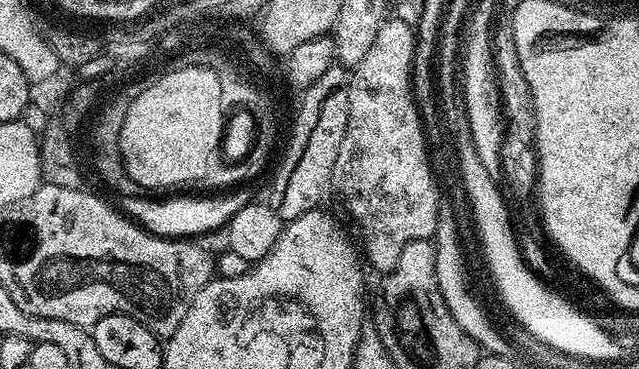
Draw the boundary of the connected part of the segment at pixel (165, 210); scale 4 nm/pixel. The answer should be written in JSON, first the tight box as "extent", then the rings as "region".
{"extent":[118,191,252,239],"region":[[[240,191],[224,197],[176,197],[174,199],[148,199],[146,195],[125,195],[118,201],[119,210],[145,231],[160,238],[192,239],[218,228],[225,228],[239,209],[252,201],[252,195]]]}

